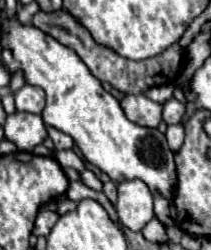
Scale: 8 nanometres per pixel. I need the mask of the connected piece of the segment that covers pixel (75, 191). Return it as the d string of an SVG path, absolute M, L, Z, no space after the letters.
M71 182L71 184L69 184L69 190L67 190L67 198L73 200L73 202L81 202L81 200L85 200L85 198L97 200L99 204L105 206L105 210L109 212L109 216L113 218L113 222L115 222L115 224L119 222L119 220L117 220L117 214L115 214L115 208L113 208L111 202L107 200L107 196L105 196L103 192L97 192L97 190L87 188L83 182Z

